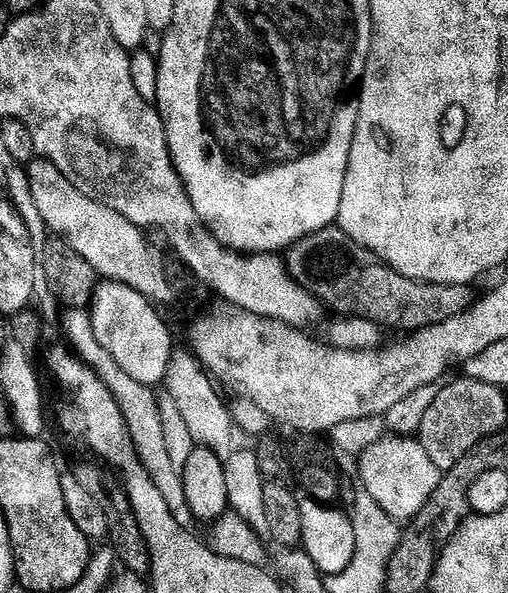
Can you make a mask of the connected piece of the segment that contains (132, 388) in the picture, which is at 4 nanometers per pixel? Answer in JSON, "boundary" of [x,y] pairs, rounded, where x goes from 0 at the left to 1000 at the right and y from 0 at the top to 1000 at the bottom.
{"boundary":[[[134,556],[124,563],[124,570],[156,609],[173,624],[183,624],[187,634],[211,654],[211,661],[219,661],[246,710],[246,727],[254,732],[254,744],[262,747],[270,774],[280,789],[293,798],[295,808],[303,811],[305,823],[313,823],[313,830],[321,833],[321,843],[337,855],[362,855],[360,816],[354,799],[348,799],[337,786],[329,752],[323,749],[321,695],[317,688],[309,688],[309,671],[301,666],[307,663],[278,644],[258,641],[258,634],[250,634],[250,627],[242,627],[242,621],[234,621],[234,614],[226,614],[226,607],[195,580],[195,573],[187,573],[187,560],[175,563],[175,556]]]}

